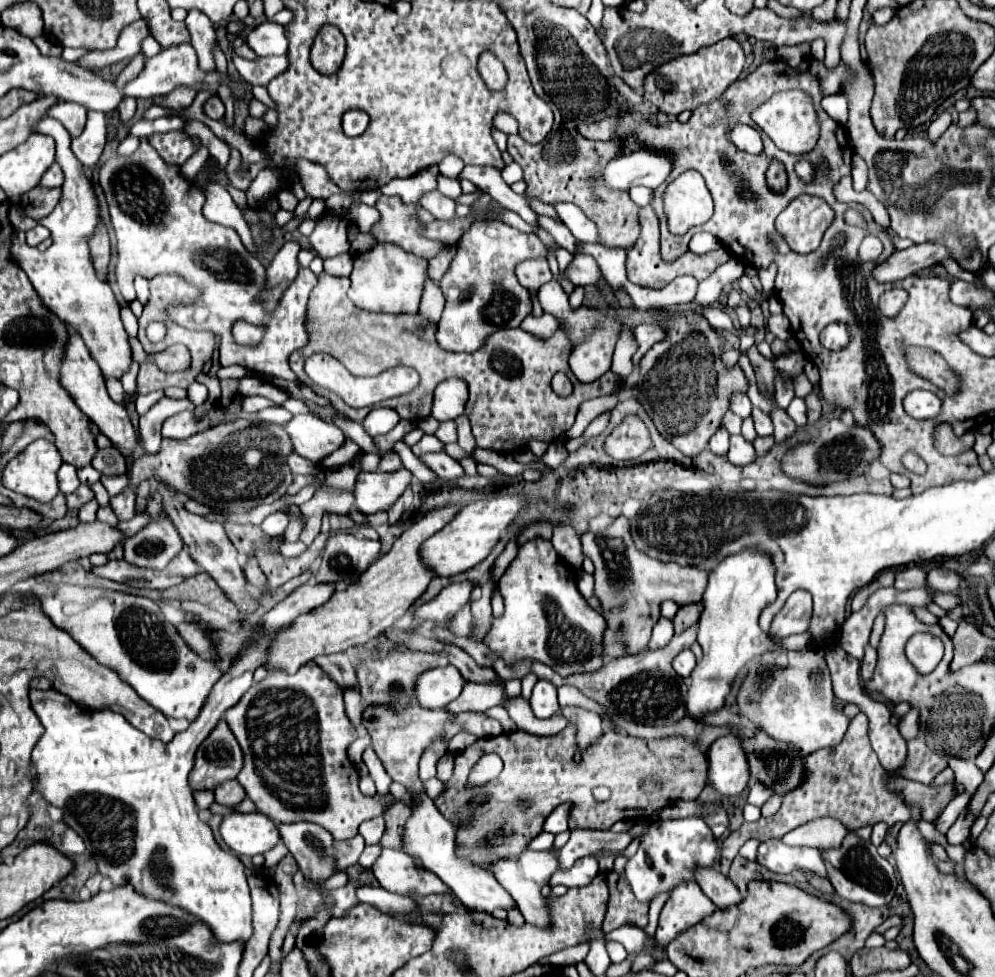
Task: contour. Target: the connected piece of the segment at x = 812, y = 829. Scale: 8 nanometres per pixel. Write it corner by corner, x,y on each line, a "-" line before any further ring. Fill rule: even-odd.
818,817
810,823
804,823
802,827
796,827
788,835
784,835
784,843
796,845
796,847
840,847
842,839
850,833
848,827
844,827
834,817

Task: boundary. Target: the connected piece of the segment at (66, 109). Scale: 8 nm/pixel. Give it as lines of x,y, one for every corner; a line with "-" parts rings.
60,101
56,103
50,111
48,117
58,119
66,131
70,133
70,137
78,137
84,129
84,121
86,121
86,107
78,105
78,103
70,103
70,101

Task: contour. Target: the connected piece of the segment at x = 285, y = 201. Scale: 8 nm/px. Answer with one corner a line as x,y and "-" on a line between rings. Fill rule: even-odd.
282,189
278,193
277,198
280,203
280,208
286,209
287,211
293,211
298,204
298,199
289,189

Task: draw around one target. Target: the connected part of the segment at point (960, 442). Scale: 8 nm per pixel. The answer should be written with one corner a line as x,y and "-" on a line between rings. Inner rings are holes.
943,422
935,428
934,441
940,453
944,453
944,455
960,455
962,451
972,449
974,433
968,431
962,437
956,437
949,423

